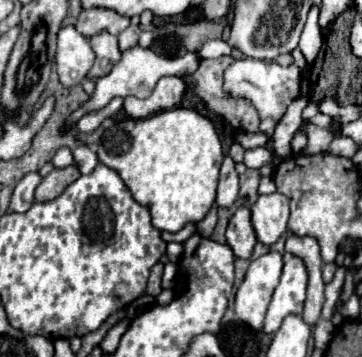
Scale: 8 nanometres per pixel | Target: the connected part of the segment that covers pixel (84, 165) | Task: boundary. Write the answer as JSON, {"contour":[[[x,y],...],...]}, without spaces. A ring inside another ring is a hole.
{"contour":[[[78,146],[72,150],[72,154],[74,154],[74,166],[82,174],[90,174],[98,164],[98,156],[96,156],[94,148],[90,148],[90,146]]]}

